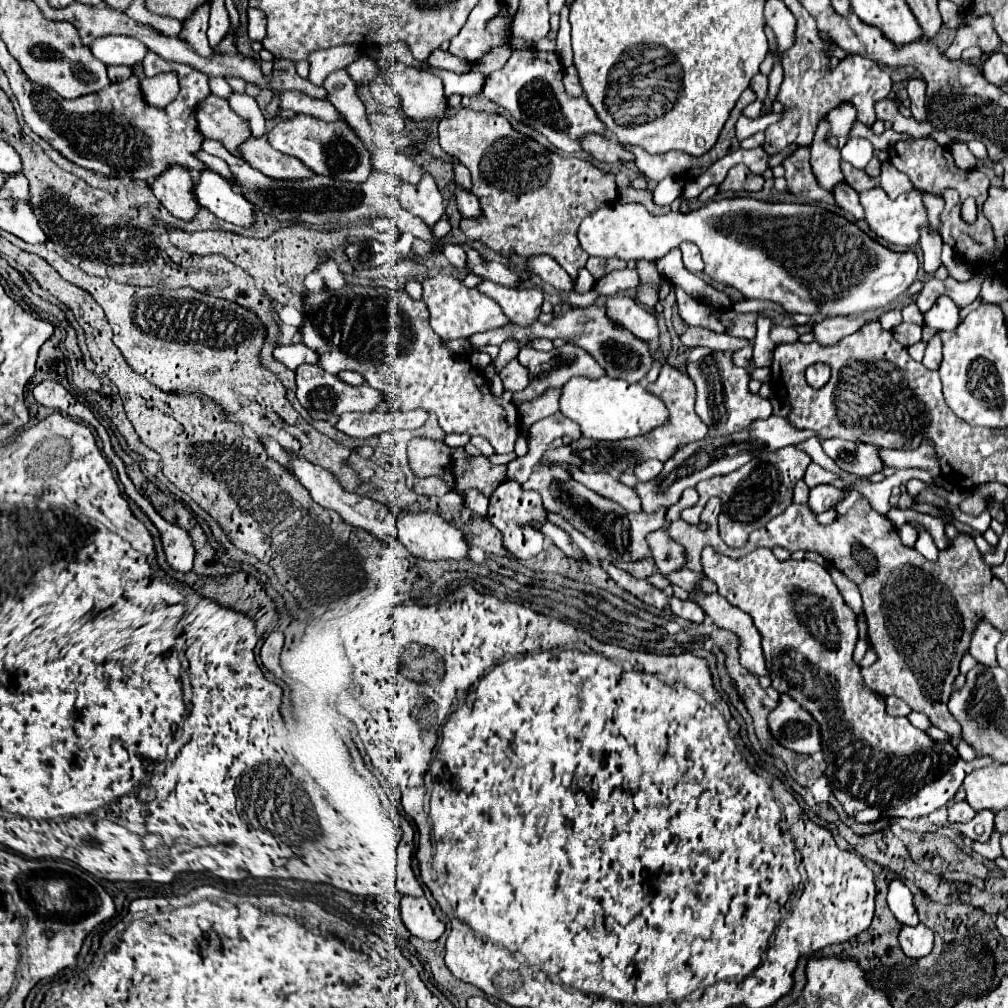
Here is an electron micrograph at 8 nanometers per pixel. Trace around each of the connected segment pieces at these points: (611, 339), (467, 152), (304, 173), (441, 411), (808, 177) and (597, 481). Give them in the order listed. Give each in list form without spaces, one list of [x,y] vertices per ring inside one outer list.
[[[591,306],[591,308],[573,308],[573,312],[565,312],[561,318],[551,320],[549,324],[541,324],[539,320],[533,326],[517,326],[517,324],[507,324],[505,328],[497,328],[497,330],[489,330],[485,334],[475,334],[469,338],[471,346],[487,346],[487,344],[495,344],[501,346],[507,340],[515,340],[519,346],[525,346],[527,342],[535,340],[535,338],[563,338],[567,342],[575,342],[577,346],[585,348],[607,372],[607,376],[611,378],[621,378],[627,382],[639,382],[643,380],[643,376],[651,370],[653,360],[649,356],[647,344],[639,338],[635,338],[631,332],[625,332],[623,328],[619,328],[617,324],[613,324],[603,306]]]
[[[461,108],[455,116],[445,116],[439,122],[439,144],[447,154],[455,156],[471,170],[473,194],[481,200],[483,218],[461,220],[461,230],[469,240],[479,240],[503,256],[519,254],[529,258],[535,254],[549,254],[559,266],[567,270],[573,280],[577,280],[579,270],[585,268],[589,258],[579,248],[579,224],[597,208],[609,206],[617,200],[615,174],[603,174],[591,162],[579,158],[561,158],[525,134],[513,130],[505,116],[473,112],[469,108]]]
[[[267,136],[263,138],[249,138],[239,152],[243,154],[243,158],[257,170],[261,170],[265,176],[269,178],[277,178],[277,180],[307,180],[309,176],[315,176],[315,172],[311,168],[307,168],[301,160],[297,160],[295,156],[277,152],[271,148],[271,144],[267,142]]]
[[[345,284],[343,288],[337,288],[337,290],[323,290],[323,292],[305,292],[305,300],[303,300],[303,316],[305,316],[305,322],[301,326],[301,336],[303,336],[303,344],[309,346],[311,350],[315,350],[319,354],[319,366],[325,368],[325,372],[329,374],[339,374],[343,370],[353,370],[353,372],[359,372],[365,382],[379,390],[383,394],[383,400],[389,404],[389,406],[397,406],[399,410],[415,410],[415,408],[423,408],[427,412],[435,412],[437,414],[437,420],[439,420],[439,426],[445,430],[445,432],[457,432],[457,434],[469,434],[469,436],[483,436],[491,442],[491,446],[495,448],[497,454],[509,454],[515,450],[515,440],[519,438],[519,416],[517,416],[517,408],[515,404],[509,400],[503,400],[503,398],[497,398],[491,394],[491,388],[489,388],[489,380],[485,380],[485,376],[469,362],[469,356],[463,354],[455,354],[451,352],[449,348],[443,346],[443,340],[441,336],[437,336],[433,332],[433,328],[429,326],[429,310],[425,308],[425,302],[423,300],[413,300],[405,290],[385,290],[385,288],[373,288],[373,286],[361,286],[361,284]]]
[[[799,148],[791,156],[787,156],[783,160],[783,168],[785,168],[785,180],[787,180],[791,194],[795,194],[795,196],[811,194],[811,202],[835,204],[833,194],[823,190],[811,172],[809,148]]]
[[[567,466],[567,470],[573,480],[577,480],[579,484],[585,484],[593,492],[597,492],[599,496],[611,498],[613,502],[621,504],[629,512],[641,512],[641,500],[637,498],[635,490],[621,484],[619,480],[615,480],[611,474],[607,474],[607,472],[587,474],[587,472],[581,472],[581,468],[577,468],[577,466]]]

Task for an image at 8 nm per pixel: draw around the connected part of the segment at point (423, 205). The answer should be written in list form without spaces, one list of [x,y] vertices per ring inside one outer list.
[[[425,176],[417,186],[415,184],[401,184],[399,200],[405,210],[423,218],[429,226],[435,226],[447,208],[445,198],[439,192],[439,188],[431,176]]]

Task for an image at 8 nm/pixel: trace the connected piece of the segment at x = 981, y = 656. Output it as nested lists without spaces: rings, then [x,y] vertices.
[[[981,622],[973,634],[973,640],[971,640],[971,648],[969,648],[969,654],[979,662],[979,664],[985,664],[985,666],[997,666],[997,656],[995,656],[995,646],[997,642],[1001,640],[1001,632],[997,632],[991,624],[987,622]]]

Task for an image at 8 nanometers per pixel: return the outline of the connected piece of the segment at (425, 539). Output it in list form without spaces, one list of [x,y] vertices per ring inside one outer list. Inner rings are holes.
[[[431,510],[421,514],[399,516],[397,526],[405,526],[405,532],[401,534],[407,534],[407,538],[401,538],[401,542],[407,544],[407,550],[417,558],[431,562],[469,558],[465,534],[459,528],[447,524]]]

